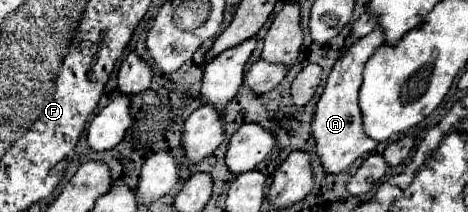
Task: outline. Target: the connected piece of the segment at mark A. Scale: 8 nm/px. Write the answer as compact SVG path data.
M380 26L374 28L370 36L364 36L356 44L352 44L334 64L332 72L328 74L324 92L316 104L316 112L312 116L312 138L314 138L314 152L320 158L324 170L328 174L338 174L342 170L348 170L348 166L360 158L362 154L368 154L376 148L376 142L364 134L362 128L362 116L358 108L358 90L362 84L362 70L368 62L368 58L376 52L380 46L380 40L384 40Z

